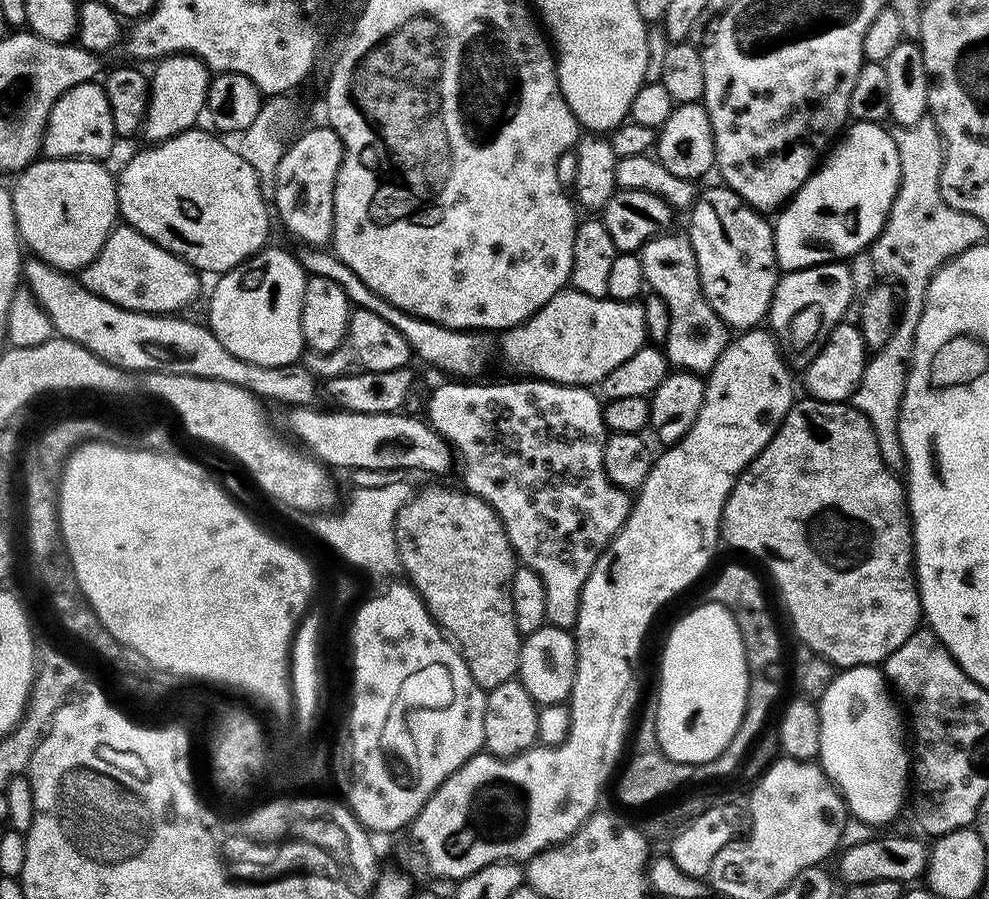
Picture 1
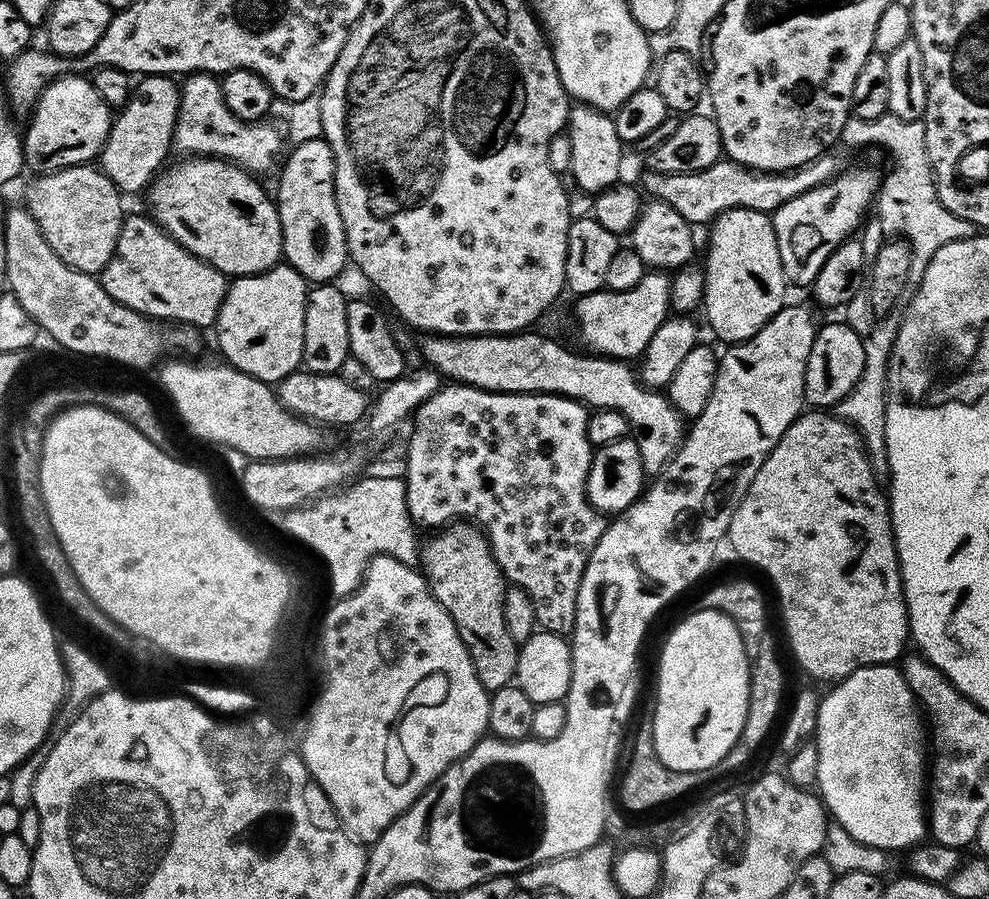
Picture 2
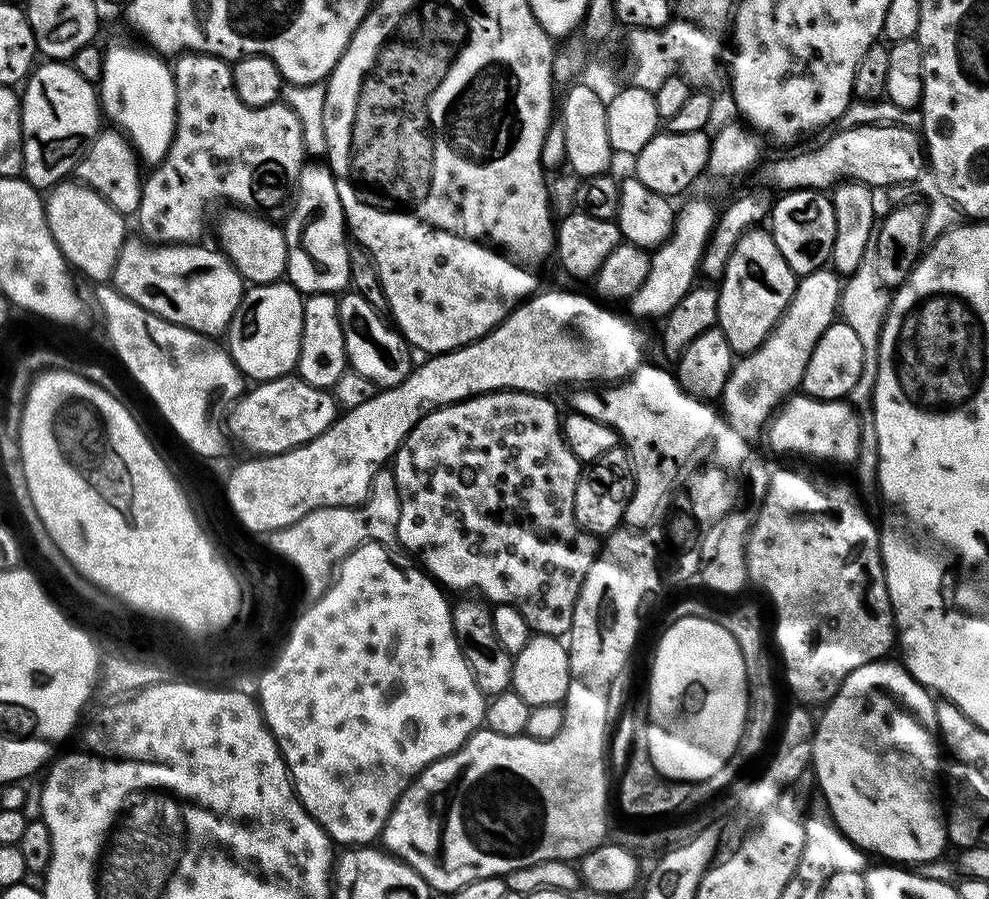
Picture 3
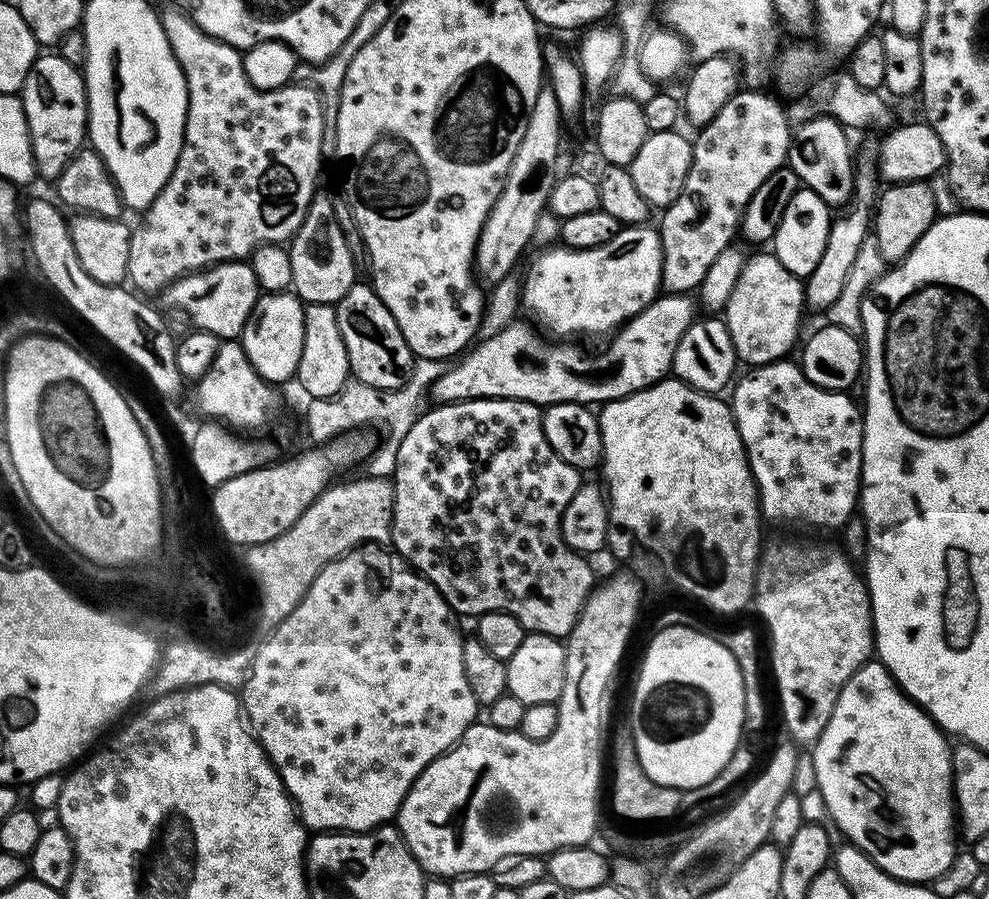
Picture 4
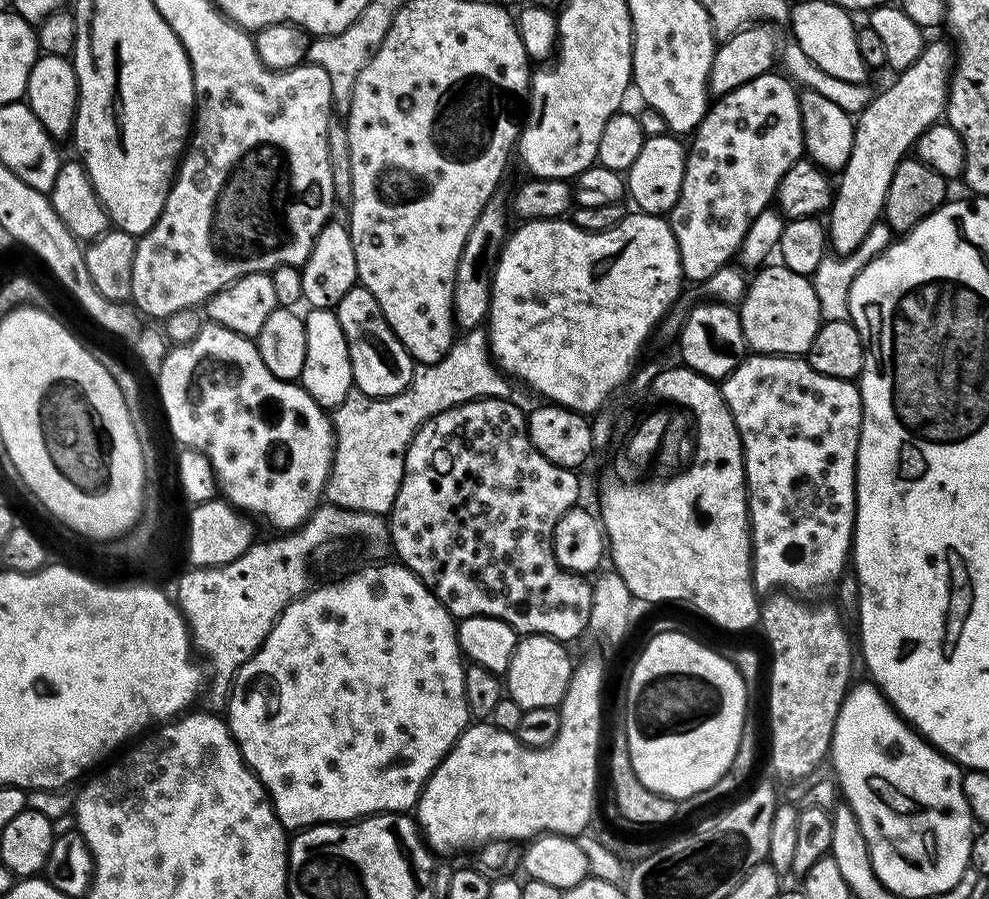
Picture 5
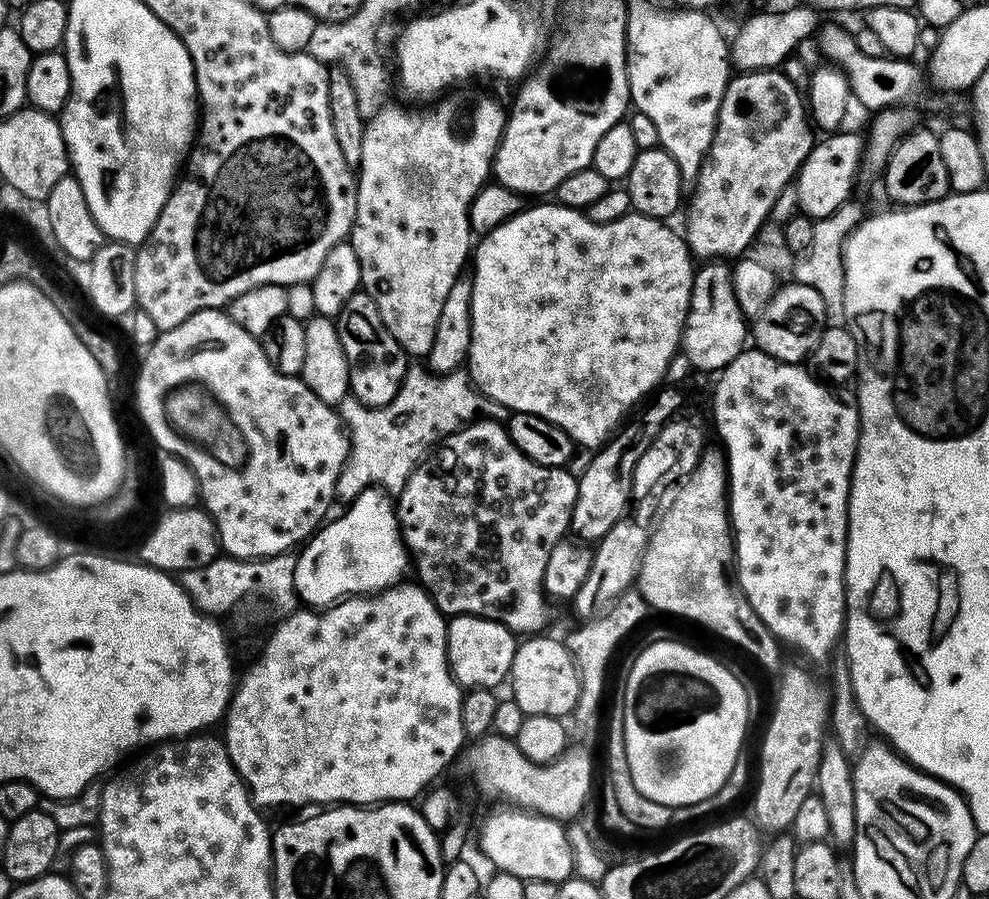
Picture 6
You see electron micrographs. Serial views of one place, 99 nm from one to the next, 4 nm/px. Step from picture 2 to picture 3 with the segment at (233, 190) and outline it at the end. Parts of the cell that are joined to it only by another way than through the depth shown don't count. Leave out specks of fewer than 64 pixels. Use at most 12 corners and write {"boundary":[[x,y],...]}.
{"boundary":[[232,206],[219,247],[249,285],[288,271],[283,227]]}

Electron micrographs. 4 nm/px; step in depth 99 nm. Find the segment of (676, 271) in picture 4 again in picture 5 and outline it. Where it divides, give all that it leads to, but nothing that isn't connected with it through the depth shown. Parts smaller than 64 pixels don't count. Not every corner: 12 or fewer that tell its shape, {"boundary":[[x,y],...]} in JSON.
{"boundary":[[776,70],[691,133],[670,213],[685,281],[737,255],[803,156]]}

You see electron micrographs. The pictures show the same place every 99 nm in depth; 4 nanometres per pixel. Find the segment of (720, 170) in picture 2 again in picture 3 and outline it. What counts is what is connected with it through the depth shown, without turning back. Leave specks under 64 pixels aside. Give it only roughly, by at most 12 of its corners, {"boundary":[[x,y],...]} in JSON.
{"boundary":[[900,122],[833,131],[809,152],[765,163],[780,194],[841,182],[873,190],[925,171]]}

